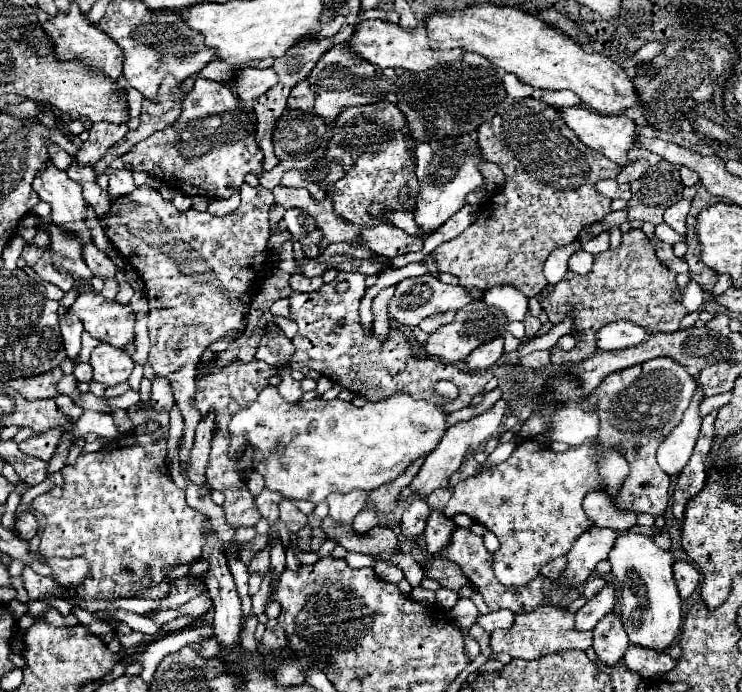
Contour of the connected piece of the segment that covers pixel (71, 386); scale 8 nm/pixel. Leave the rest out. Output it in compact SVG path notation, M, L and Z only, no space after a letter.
M63 376L59 380L59 392L61 394L67 394L71 398L77 398L79 396L79 390L77 390L77 380L75 376Z

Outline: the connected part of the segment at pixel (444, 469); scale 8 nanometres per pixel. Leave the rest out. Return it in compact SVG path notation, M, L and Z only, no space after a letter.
M501 398L487 412L483 412L483 414L471 418L471 420L453 424L449 428L449 432L445 432L441 444L437 444L437 448L425 458L425 462L419 468L419 474L411 480L409 488L413 490L413 494L417 494L417 496L429 496L435 488L445 488L449 484L451 474L457 472L459 466L465 462L465 456L467 454L473 454L477 448L481 448L481 444L485 444L489 438L493 438L499 432L497 428L501 426L501 420L505 416L505 410L507 410L507 400Z

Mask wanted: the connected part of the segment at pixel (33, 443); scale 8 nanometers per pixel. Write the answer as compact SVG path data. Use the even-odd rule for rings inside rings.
M49 430L49 432L43 432L39 436L33 436L33 438L27 438L23 442L19 442L19 450L25 452L27 456L35 456L35 458L41 458L41 460L49 460L55 452L55 446L57 446L57 440L61 438L63 432L57 432L57 430Z

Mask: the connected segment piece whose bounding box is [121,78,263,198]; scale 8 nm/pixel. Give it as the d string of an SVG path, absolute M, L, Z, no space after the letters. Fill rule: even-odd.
M197 78L193 90L183 100L183 112L177 122L135 144L121 160L187 196L229 198L243 184L245 174L261 174L263 152L255 142L253 104L239 102L219 82Z

